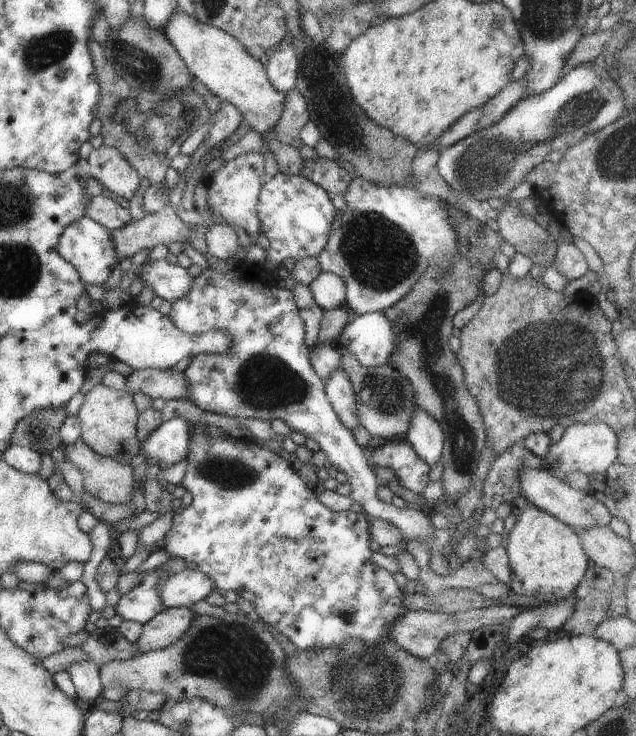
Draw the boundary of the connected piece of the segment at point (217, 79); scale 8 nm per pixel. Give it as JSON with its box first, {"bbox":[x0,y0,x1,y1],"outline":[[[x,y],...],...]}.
{"bbox":[163,7,286,135],"outline":[[[180,7],[178,12],[174,12],[174,16],[170,16],[170,20],[166,20],[163,31],[166,40],[170,40],[170,44],[178,50],[193,78],[198,78],[211,95],[234,104],[242,113],[243,123],[250,130],[262,135],[276,126],[286,104],[286,93],[278,92],[270,84],[260,59],[250,56],[234,36],[212,25],[201,23]]]}

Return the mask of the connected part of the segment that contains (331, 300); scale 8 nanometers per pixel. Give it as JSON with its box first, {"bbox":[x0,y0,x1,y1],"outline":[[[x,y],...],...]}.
{"bbox":[308,271,346,310],"outline":[[[322,271],[318,278],[308,284],[316,304],[325,310],[345,306],[346,282],[331,272]]]}

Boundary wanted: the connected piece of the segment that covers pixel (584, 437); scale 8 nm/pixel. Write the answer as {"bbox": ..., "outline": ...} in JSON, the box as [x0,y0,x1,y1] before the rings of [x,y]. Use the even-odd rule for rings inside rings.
{"bbox":[545,422,617,476],"outline":[[[578,422],[566,427],[566,432],[556,442],[550,443],[545,466],[553,473],[563,476],[580,471],[587,475],[606,473],[611,464],[617,462],[617,433],[606,422]]]}

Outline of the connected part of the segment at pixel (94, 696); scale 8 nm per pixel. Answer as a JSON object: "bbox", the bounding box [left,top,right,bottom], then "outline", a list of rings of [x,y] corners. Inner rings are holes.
{"bbox":[66,661,103,709],"outline":[[[92,661],[76,662],[66,668],[75,687],[74,700],[78,708],[85,709],[101,698],[103,686],[99,675],[99,666]]]}

